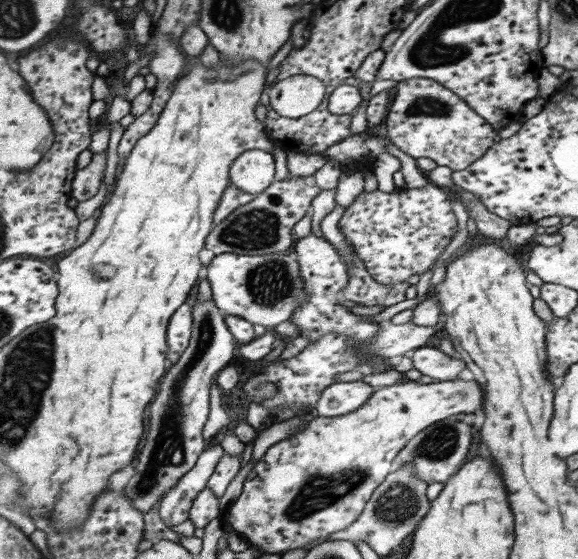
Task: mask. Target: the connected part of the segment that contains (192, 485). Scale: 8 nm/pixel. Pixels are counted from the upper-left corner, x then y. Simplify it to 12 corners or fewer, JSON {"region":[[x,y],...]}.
{"region":[[208,446],[163,495],[158,516],[168,527],[188,518],[192,502],[225,453]]}

